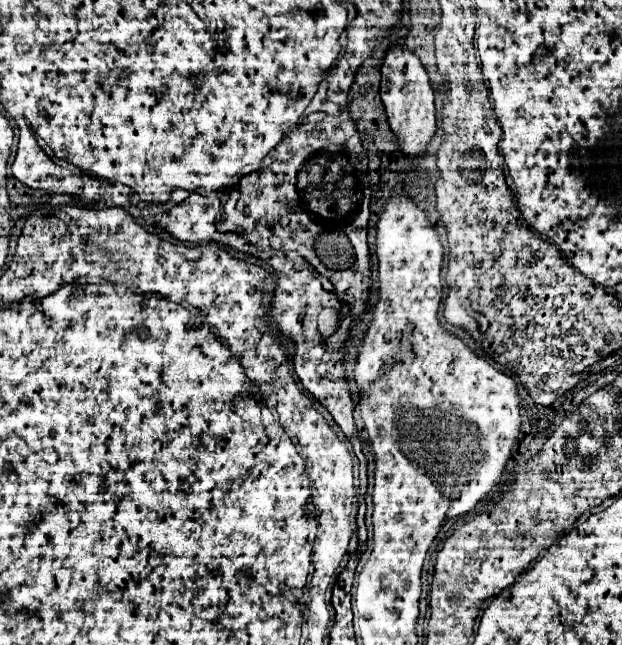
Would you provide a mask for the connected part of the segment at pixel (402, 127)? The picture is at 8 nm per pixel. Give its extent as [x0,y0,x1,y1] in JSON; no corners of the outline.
[380,44,436,156]

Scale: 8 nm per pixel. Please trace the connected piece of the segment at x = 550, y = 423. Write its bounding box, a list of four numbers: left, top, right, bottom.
[520,388,556,436]

